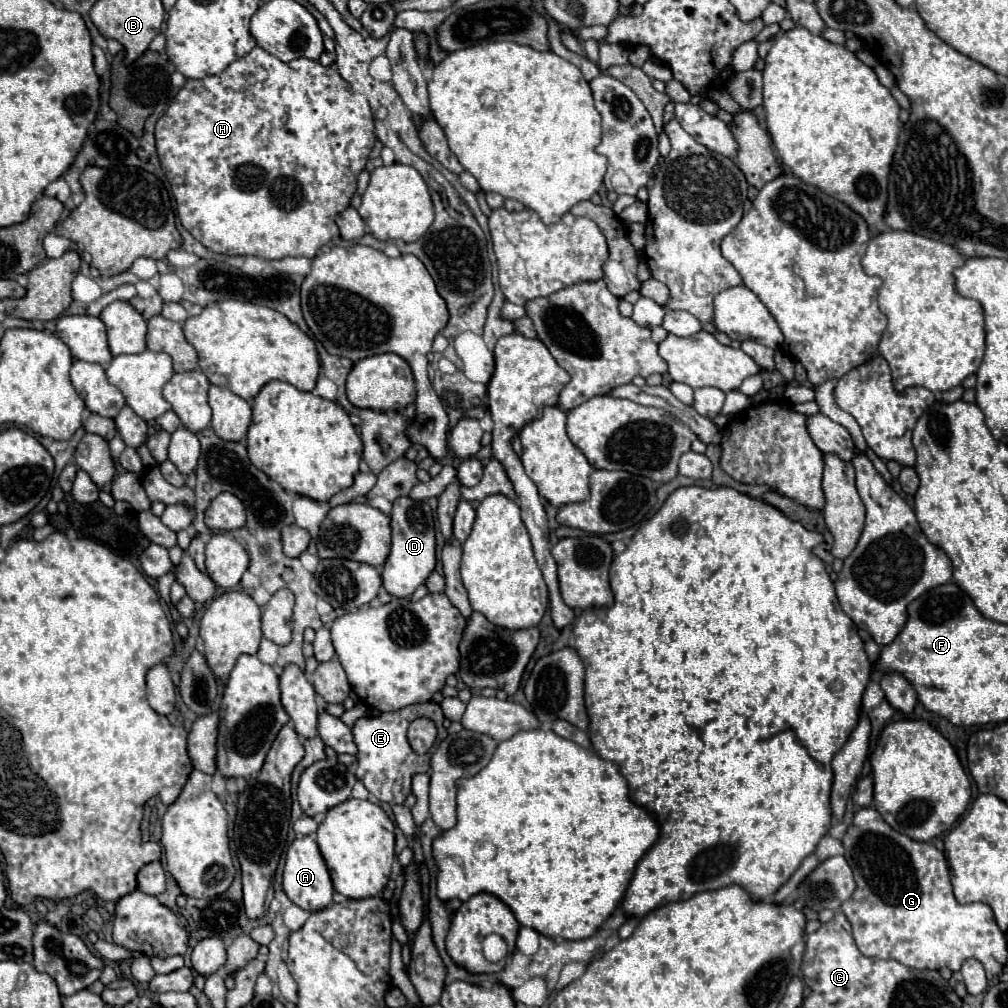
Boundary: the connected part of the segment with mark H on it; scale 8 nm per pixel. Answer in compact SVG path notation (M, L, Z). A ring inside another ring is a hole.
M261 47L251 49L245 57L233 61L221 75L211 75L205 79L187 79L171 101L165 115L155 125L157 153L161 167L171 183L173 197L177 201L177 215L181 225L207 249L223 255L255 255L261 259L283 259L283 257L309 257L313 259L317 251L339 233L335 217L350 206L353 193L357 191L357 175L365 169L369 153L375 145L373 133L373 115L367 99L349 87L349 83L329 67L323 67L319 61L295 59L289 63L279 61L275 55L263 51Z

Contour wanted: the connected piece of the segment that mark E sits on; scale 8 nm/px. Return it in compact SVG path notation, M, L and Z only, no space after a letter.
M427 701L421 705L409 705L407 709L391 711L391 713L381 713L379 717L361 717L353 725L353 739L359 749L357 753L357 779L367 787L367 791L383 803L403 803L405 797L411 793L411 777L417 773L427 773L429 771L429 759L431 753L419 755L411 749L407 741L407 727L413 719L417 717L429 717L433 719L437 728L437 741L447 737L447 729L443 727L443 711L437 703Z

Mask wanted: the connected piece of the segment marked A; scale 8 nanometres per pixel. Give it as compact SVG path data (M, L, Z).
M311 835L305 837L297 837L287 851L287 861L285 861L285 871L283 871L283 889L287 893L287 897L307 909L307 911L319 911L325 909L327 905L333 903L333 883L327 871L327 865L321 857L321 851L317 847L317 841Z

